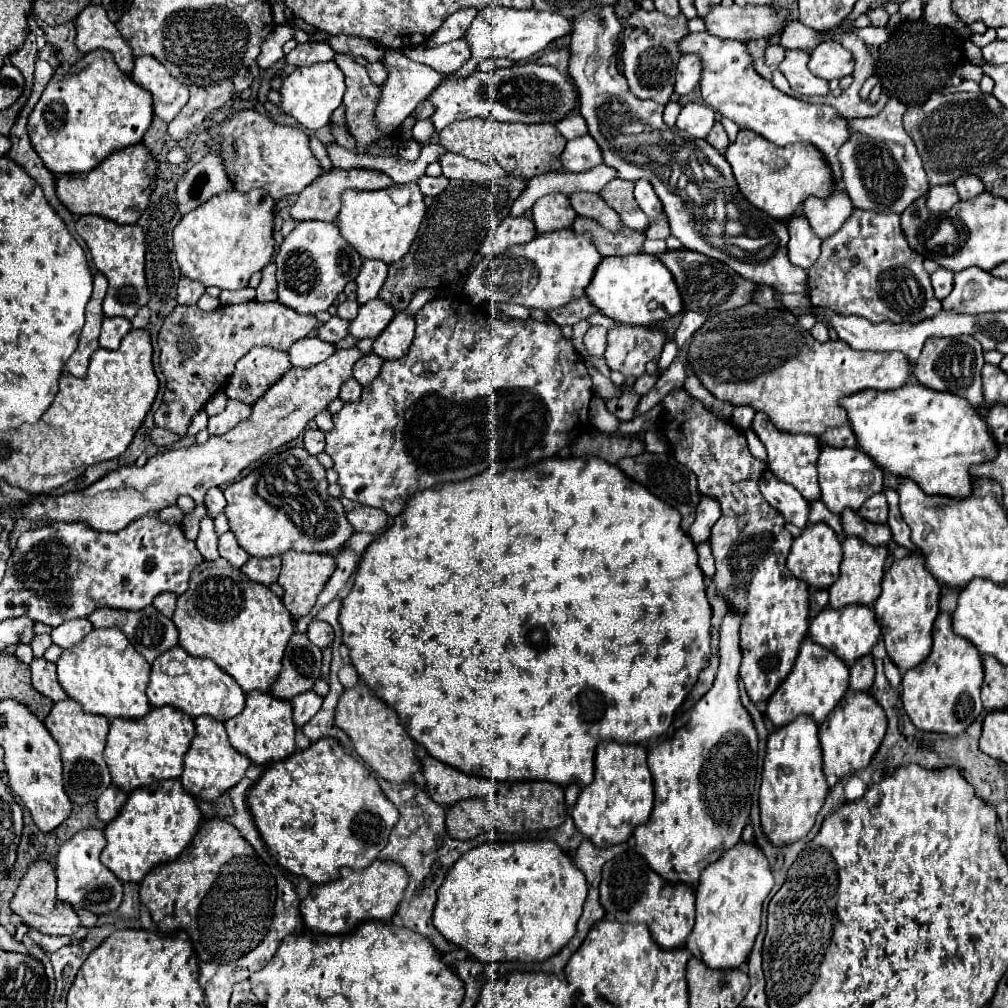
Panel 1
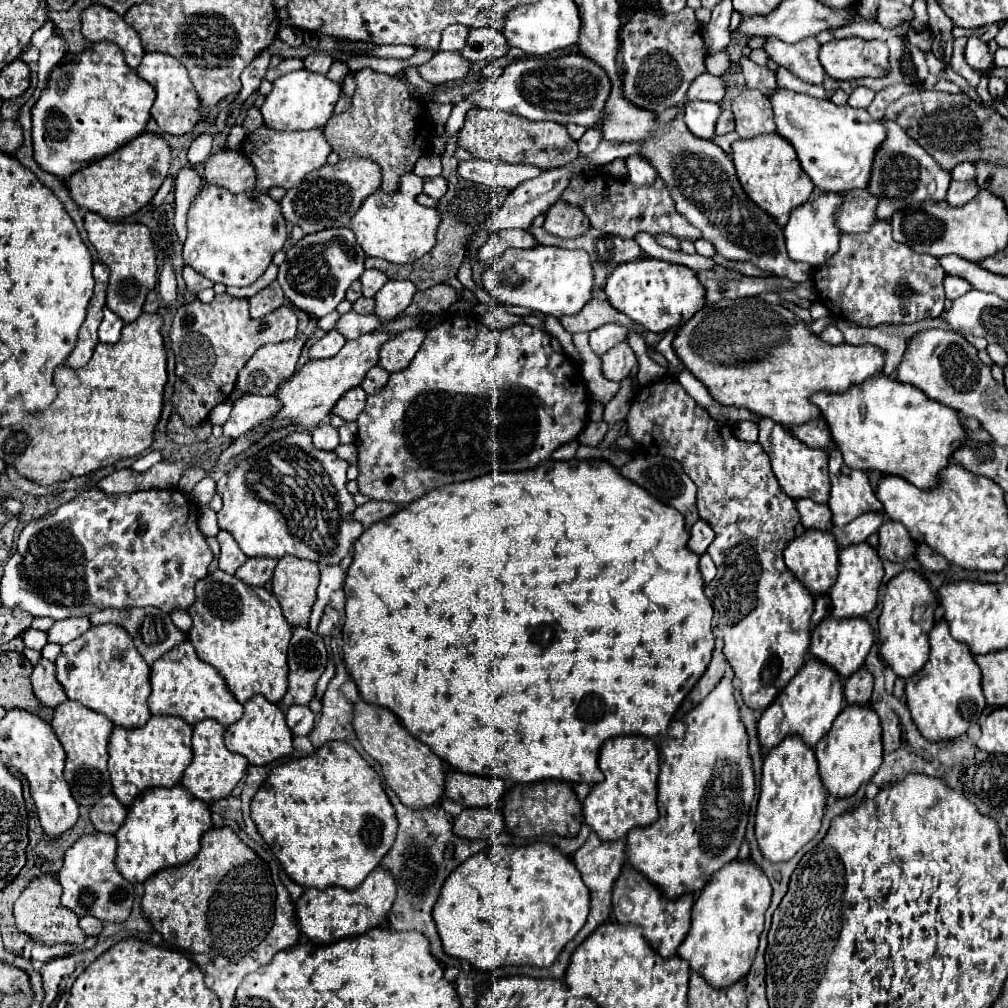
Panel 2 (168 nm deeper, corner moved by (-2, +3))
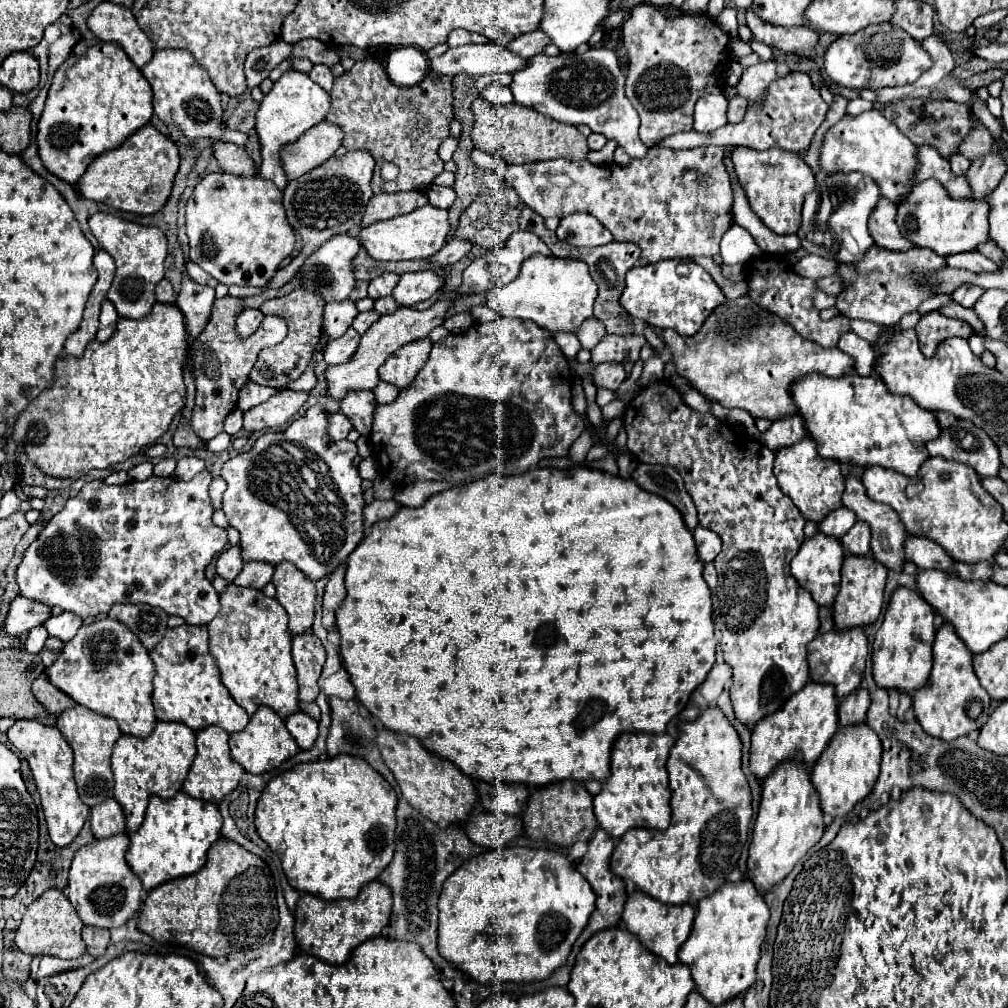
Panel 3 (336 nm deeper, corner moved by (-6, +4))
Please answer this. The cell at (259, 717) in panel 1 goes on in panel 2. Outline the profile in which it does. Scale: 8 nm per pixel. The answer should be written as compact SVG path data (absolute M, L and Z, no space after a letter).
M253 696L245 702L245 714L241 716L241 720L225 730L225 746L229 752L247 758L251 766L265 766L293 752L293 734L291 730L287 730L283 712L277 704L267 702L263 696Z

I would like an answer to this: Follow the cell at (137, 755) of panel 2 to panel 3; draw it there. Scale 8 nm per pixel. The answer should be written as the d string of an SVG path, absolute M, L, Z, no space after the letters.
M157 721L153 733L145 739L121 735L113 747L111 769L115 777L115 799L127 815L127 831L135 831L147 807L149 795L171 799L181 791L181 783L195 759L195 731L183 723Z

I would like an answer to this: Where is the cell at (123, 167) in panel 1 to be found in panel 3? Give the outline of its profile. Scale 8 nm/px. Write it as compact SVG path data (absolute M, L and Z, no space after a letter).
M145 125L133 133L121 147L101 153L79 181L79 191L85 199L105 203L137 215L157 213L173 187L173 177L179 167L179 151L173 141L159 133L153 125Z

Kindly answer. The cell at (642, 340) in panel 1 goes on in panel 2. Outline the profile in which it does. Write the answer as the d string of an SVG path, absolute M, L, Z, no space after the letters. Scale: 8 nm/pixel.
M629 344L613 346L607 354L601 356L601 372L607 380L621 382L629 376L633 364L637 364L637 358Z

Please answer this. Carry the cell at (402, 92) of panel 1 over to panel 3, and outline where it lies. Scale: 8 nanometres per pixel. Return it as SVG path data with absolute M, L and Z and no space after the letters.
M487 41L483 45L461 45L447 49L441 57L429 61L429 69L439 75L485 75L485 73L513 73L525 65L525 59L515 57L503 45Z

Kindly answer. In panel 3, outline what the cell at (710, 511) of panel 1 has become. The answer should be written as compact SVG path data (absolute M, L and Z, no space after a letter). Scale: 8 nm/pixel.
M701 525L693 531L695 543L697 543L697 553L701 557L701 561L713 561L717 557L717 553L721 551L721 539L711 531L711 529L703 529Z

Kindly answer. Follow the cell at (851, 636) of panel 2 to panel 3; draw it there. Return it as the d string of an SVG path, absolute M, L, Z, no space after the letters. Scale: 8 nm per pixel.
M861 627L833 629L827 633L821 633L815 637L815 641L811 641L811 645L807 645L807 651L809 651L807 659L811 667L811 681L831 683L839 699L843 699L847 693L859 687L865 671L865 663L867 663L867 651L869 651L867 637Z

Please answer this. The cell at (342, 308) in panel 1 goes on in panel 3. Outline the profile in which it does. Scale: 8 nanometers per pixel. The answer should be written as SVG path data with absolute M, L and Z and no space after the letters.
M379 297L379 299L375 299L375 307L373 309L383 315L383 313L393 313L397 307L399 305L395 303L393 297Z

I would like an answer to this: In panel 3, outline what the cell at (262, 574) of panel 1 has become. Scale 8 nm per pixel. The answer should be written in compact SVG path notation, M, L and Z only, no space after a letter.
M247 561L243 563L241 573L235 577L235 585L241 587L253 587L253 589L263 589L273 577L273 565L259 563L259 561Z

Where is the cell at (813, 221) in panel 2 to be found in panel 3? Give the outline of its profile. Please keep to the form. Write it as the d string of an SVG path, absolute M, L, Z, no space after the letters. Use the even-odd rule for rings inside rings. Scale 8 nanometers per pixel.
M833 173L833 175L821 175L817 177L815 189L805 197L803 205L803 217L801 227L797 231L797 237L801 241L801 249L807 253L833 259L837 263L853 263L863 257L863 253L875 245L867 221L871 209L877 205L881 193L873 179L861 175L861 173ZM823 197L829 197L831 201L831 213L825 219L819 219Z

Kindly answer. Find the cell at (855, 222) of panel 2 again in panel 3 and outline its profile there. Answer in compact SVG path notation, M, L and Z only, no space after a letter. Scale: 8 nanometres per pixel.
M881 197L879 205L875 205L875 209L871 211L871 221L869 221L871 237L875 237L875 243L879 247L891 251L907 251L909 247L913 247L913 243L903 239L903 235L899 233L899 227L895 225L895 213L897 205Z

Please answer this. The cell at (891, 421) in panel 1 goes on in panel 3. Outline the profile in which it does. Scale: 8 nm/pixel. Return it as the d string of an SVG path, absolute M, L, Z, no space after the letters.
M847 373L839 379L831 379L825 375L807 375L793 385L791 395L797 403L799 415L807 421L807 431L815 439L819 455L835 459L839 463L855 463L859 467L879 465L907 477L919 477L921 465L929 459L925 443L933 441L941 433L939 421L933 411L915 405L911 397L887 393L887 385L883 385L883 381L879 381L879 377L875 375L859 377L857 373Z

